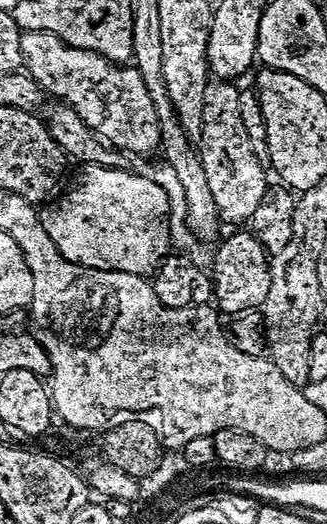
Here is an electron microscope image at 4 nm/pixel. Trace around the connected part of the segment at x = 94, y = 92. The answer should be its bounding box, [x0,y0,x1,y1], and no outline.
[20,31,160,155]

